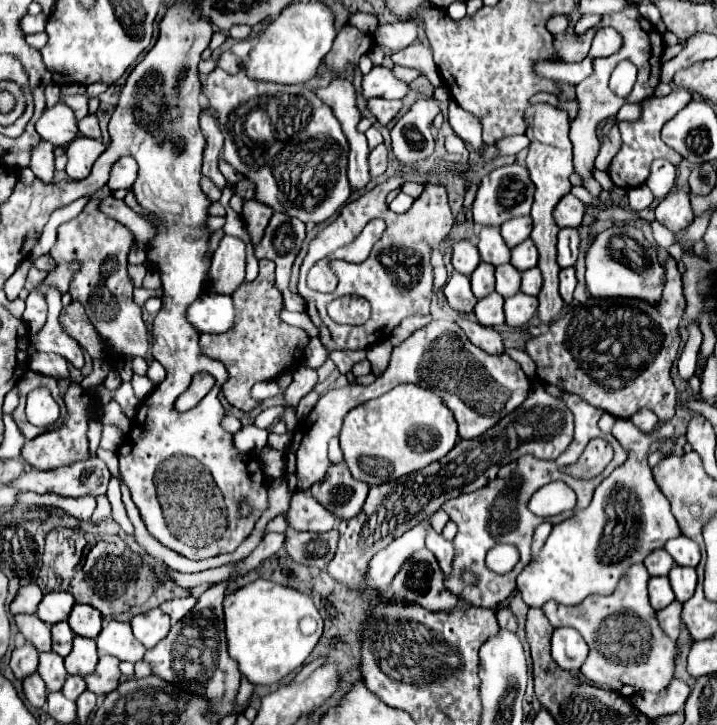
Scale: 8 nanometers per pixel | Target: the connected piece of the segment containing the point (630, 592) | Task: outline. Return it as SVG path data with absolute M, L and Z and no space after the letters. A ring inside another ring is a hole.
M635 564L621 576L617 588L609 596L591 594L581 604L563 606L557 602L543 604L543 612L553 624L575 628L589 644L589 656L581 666L581 672L595 686L607 686L621 696L637 692L659 692L673 678L673 652L675 642L663 634L655 618L655 610L647 598L649 572L643 564ZM643 654L643 656L641 656Z

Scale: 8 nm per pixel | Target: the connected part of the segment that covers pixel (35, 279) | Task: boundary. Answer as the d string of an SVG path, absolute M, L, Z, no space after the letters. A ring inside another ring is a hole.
M31 268L29 270L29 274L27 274L27 282L25 282L25 288L31 292L37 284L41 284L41 280L47 276L47 272L43 272L43 270L35 270L35 268Z

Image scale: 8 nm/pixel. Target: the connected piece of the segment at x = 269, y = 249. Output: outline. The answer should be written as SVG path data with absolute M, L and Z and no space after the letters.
M275 212L259 248L255 248L257 258L271 258L277 264L277 288L285 298L285 308L289 308L291 312L305 310L305 302L301 300L301 296L289 290L291 268L301 250L303 240L305 224L297 218L285 216L283 212Z

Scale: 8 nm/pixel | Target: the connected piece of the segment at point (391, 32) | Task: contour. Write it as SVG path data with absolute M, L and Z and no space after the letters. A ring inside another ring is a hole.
M409 20L409 22L397 22L397 24L385 24L379 26L373 34L375 42L383 48L389 48L393 52L409 46L415 38L417 38L417 22Z

